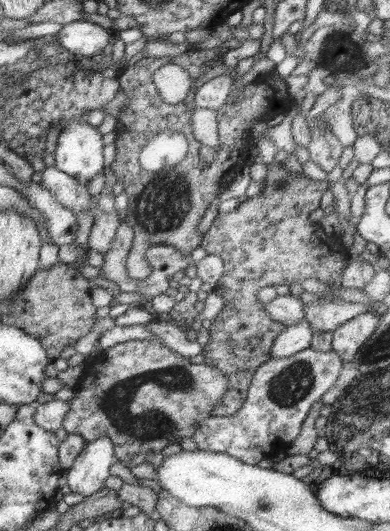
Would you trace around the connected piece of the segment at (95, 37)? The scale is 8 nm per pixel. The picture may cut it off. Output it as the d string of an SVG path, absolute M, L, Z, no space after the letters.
M79 20L63 25L57 39L69 54L91 58L114 41L115 33L94 22Z

